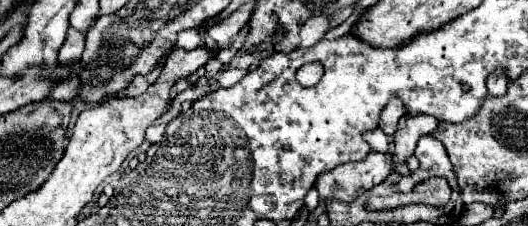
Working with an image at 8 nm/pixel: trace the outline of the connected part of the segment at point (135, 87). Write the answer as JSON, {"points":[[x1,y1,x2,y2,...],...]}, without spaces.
{"points":[[153,72,147,74,147,76,141,76,141,74,133,76,133,80,131,80,129,86,127,86,127,96,131,96,131,98,141,96,157,78,159,78,159,74,153,74]]}

